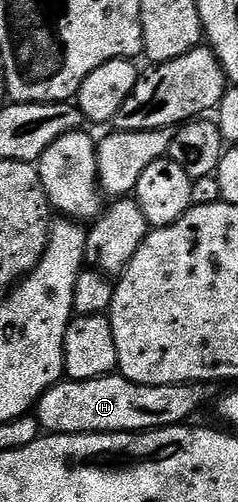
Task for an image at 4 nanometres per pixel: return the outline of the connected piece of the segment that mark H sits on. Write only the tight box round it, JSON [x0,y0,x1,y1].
[33,372,216,434]

